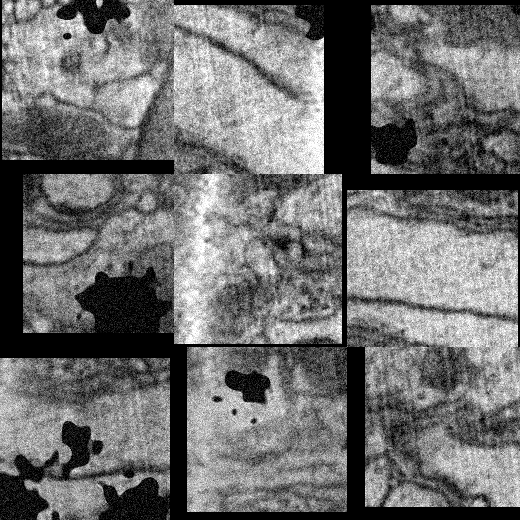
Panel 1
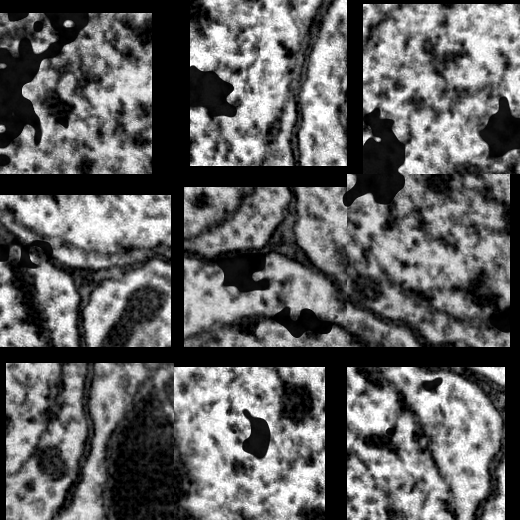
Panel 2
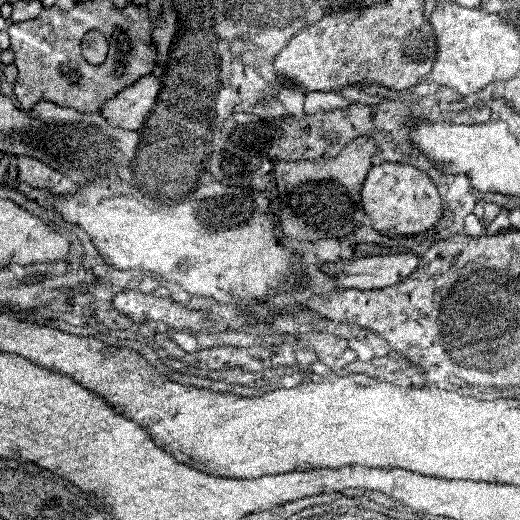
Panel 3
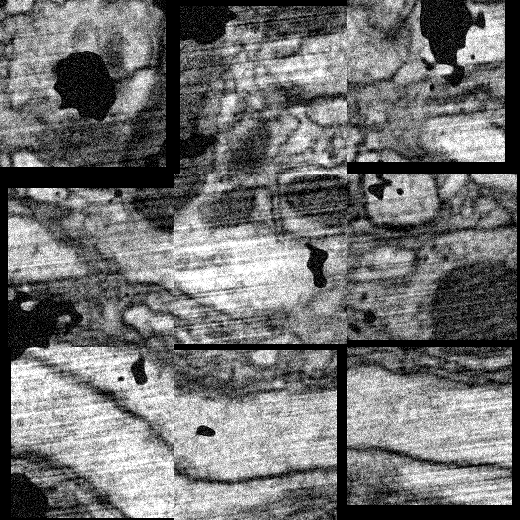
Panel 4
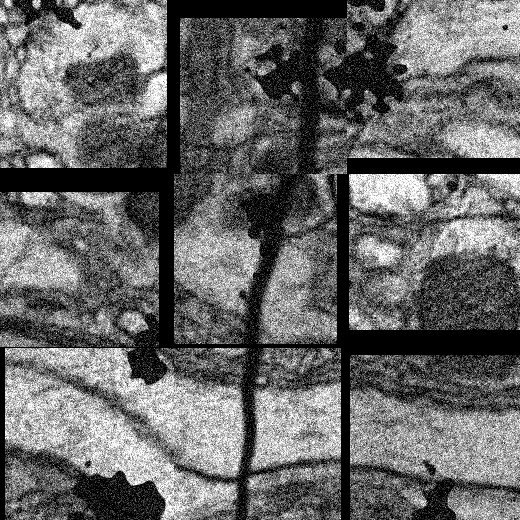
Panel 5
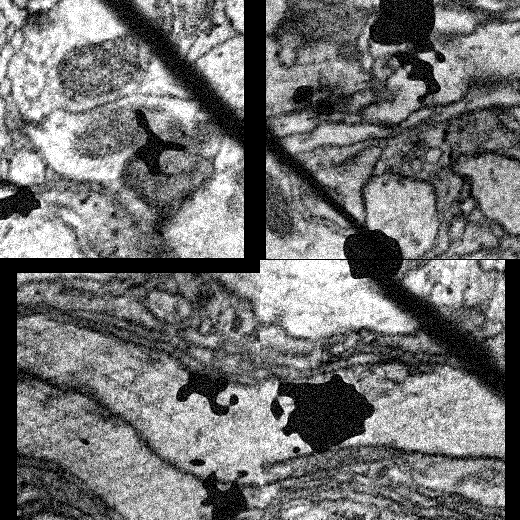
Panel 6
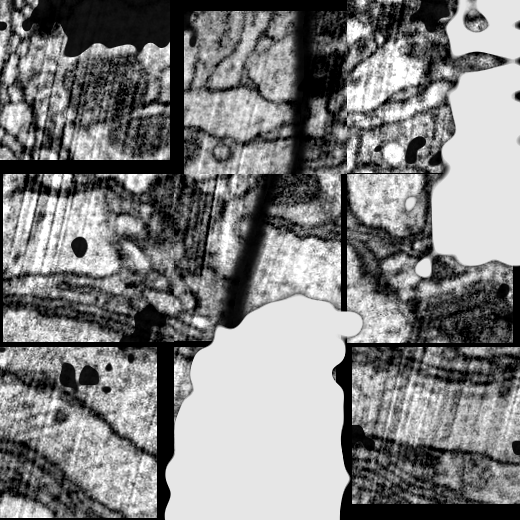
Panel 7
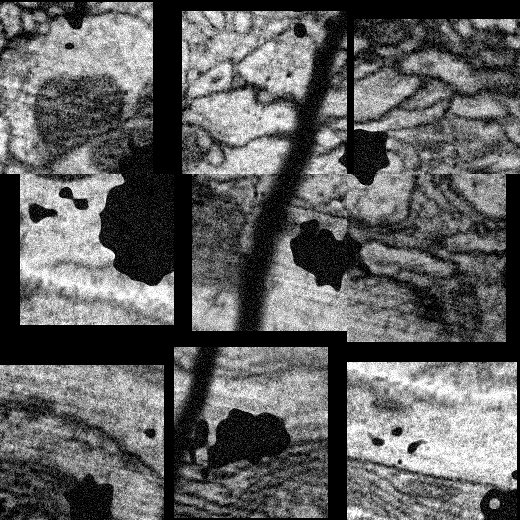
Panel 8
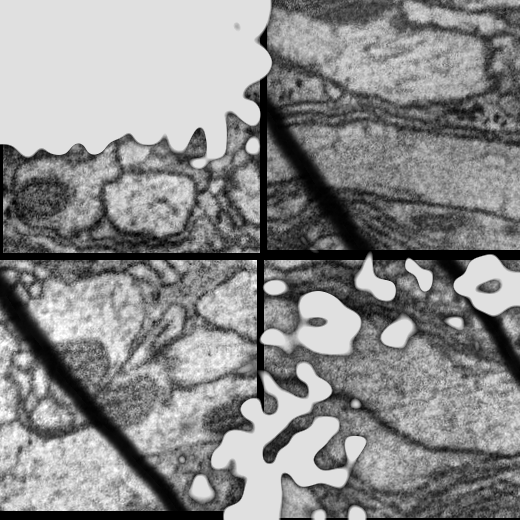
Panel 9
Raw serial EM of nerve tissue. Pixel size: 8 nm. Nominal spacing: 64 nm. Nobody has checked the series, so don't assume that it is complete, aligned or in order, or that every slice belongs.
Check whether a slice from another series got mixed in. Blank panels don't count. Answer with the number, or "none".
2

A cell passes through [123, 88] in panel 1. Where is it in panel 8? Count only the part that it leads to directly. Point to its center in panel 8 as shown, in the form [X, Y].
[233, 119]

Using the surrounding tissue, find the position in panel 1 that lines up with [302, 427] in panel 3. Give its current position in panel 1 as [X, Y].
[125, 427]

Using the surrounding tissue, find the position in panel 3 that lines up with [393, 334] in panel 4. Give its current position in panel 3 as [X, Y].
[397, 342]

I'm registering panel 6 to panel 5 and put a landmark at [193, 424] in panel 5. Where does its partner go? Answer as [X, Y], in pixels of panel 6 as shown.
[206, 429]

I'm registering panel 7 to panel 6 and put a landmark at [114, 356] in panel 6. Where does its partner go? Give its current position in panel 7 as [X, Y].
[91, 352]

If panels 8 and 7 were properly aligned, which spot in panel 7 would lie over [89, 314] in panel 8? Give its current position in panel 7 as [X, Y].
[57, 325]

